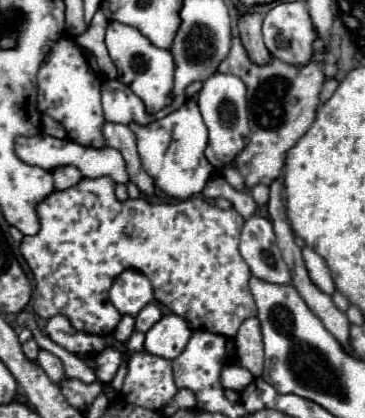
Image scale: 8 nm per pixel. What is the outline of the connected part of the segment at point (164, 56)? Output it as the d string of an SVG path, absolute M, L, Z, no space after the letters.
M109 22L105 44L107 44L113 64L117 66L117 80L131 86L131 90L143 100L147 112L155 114L173 102L175 62L169 50L155 48L139 30L127 24L119 24L119 22Z

